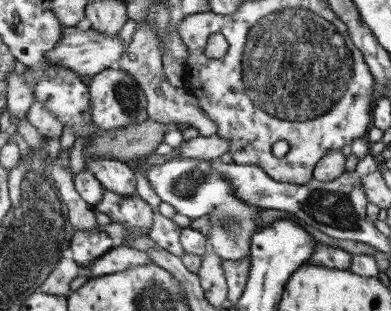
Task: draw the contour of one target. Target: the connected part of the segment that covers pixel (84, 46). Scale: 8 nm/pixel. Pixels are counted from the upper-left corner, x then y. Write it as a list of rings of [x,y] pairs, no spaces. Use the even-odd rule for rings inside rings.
[[[86,24],[65,28],[62,40],[54,50],[47,53],[46,59],[54,65],[68,67],[80,76],[93,76],[104,72],[107,68],[117,66],[124,52],[128,52],[129,44],[122,40],[122,34],[108,35],[104,31],[96,30]]]

